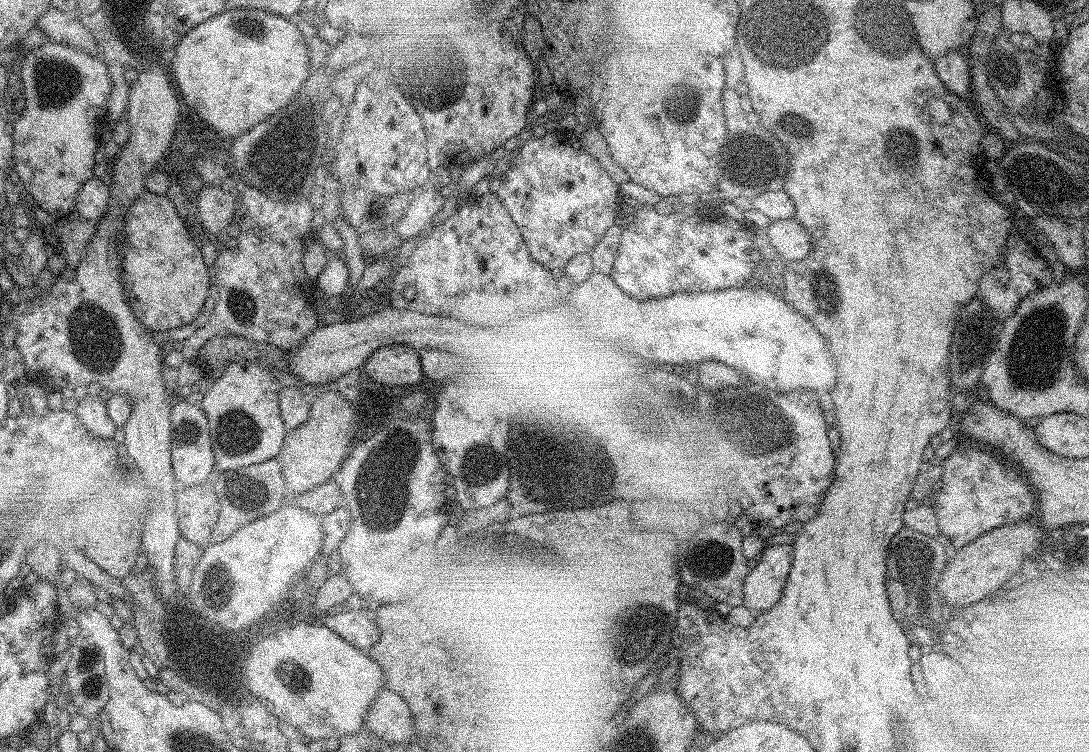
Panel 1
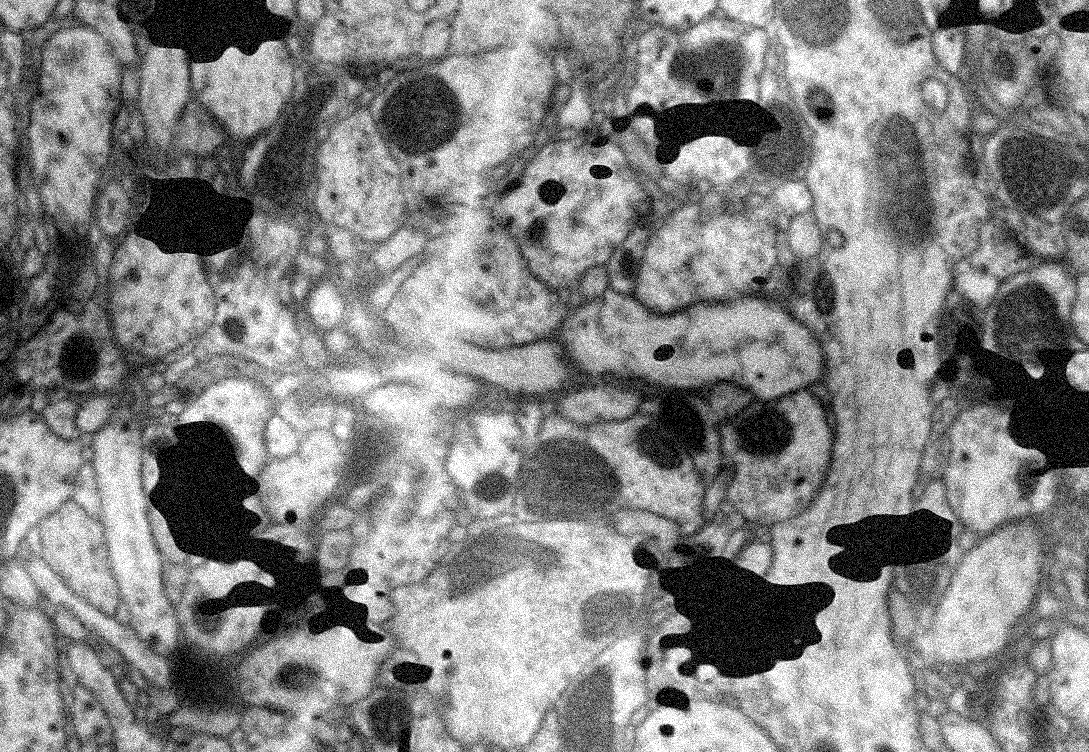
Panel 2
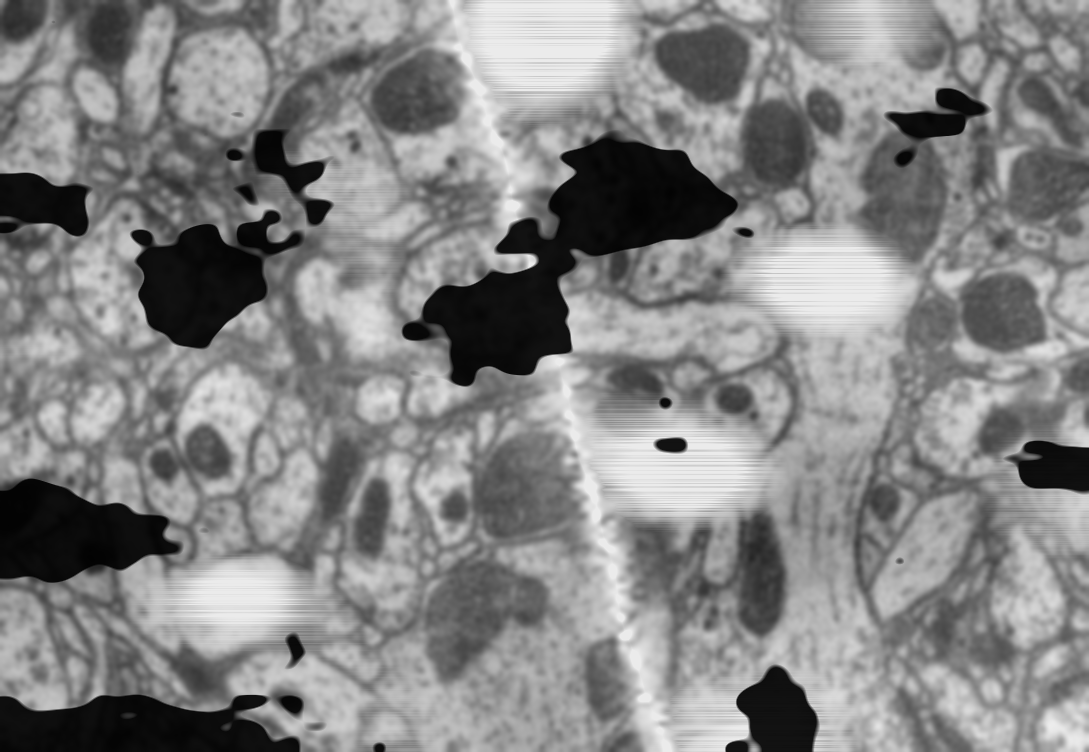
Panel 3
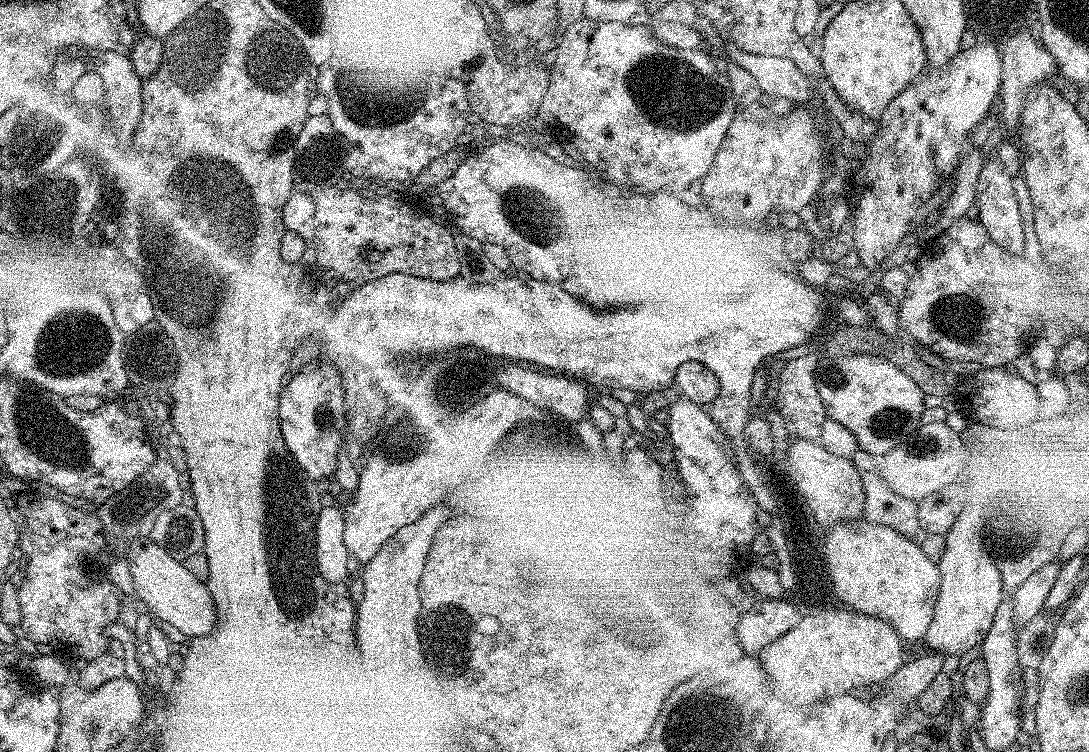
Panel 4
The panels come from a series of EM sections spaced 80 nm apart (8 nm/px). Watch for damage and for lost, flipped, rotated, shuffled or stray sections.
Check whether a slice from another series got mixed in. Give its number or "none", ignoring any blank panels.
none

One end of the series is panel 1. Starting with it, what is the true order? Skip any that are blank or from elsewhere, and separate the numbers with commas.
1, 2, 3, 4

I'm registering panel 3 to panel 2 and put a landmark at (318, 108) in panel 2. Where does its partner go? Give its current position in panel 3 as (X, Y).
(301, 107)

